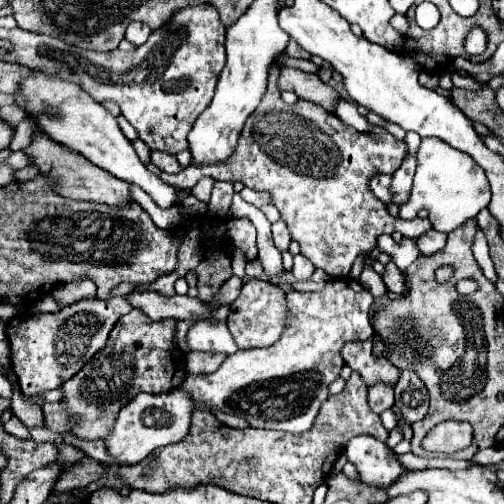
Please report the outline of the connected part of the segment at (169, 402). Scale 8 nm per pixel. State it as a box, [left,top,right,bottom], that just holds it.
[104,389,194,465]

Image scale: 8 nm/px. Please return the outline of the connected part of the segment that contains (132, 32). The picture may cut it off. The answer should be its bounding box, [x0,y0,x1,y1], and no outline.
[126,23,148,45]

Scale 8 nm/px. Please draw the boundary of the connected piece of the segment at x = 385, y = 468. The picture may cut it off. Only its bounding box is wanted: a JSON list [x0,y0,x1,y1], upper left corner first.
[344,435,406,487]

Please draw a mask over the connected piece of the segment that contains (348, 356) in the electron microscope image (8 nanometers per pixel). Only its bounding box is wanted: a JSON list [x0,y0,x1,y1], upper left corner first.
[342,337,400,387]

